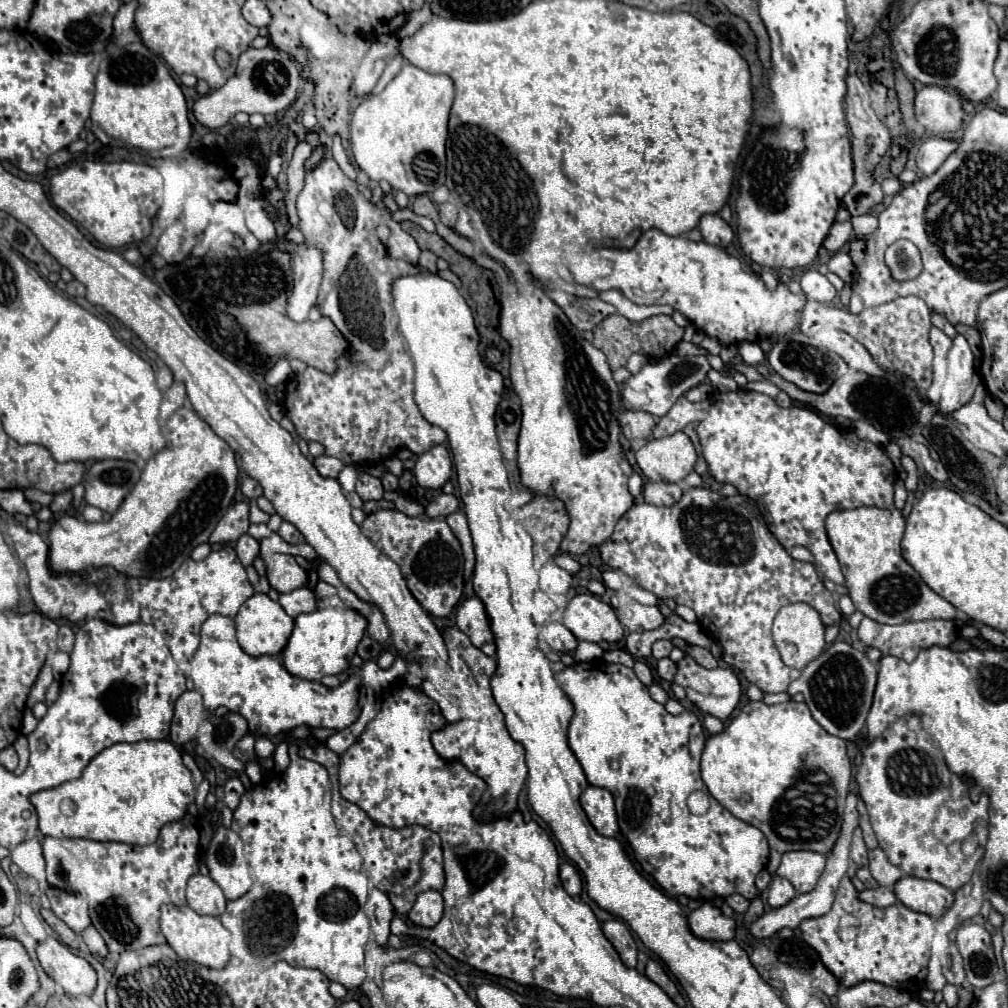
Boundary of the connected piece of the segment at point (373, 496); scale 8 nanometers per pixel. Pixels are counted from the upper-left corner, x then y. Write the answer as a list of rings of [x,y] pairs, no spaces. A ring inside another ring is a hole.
[[[367,473],[359,475],[355,491],[363,501],[379,501],[379,499],[383,499],[383,493],[385,493],[381,481],[373,475],[367,475]]]

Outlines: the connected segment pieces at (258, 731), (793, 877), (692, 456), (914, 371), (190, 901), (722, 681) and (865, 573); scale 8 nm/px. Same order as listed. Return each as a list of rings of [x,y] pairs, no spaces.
[[[211,615],[201,629],[201,647],[191,659],[191,677],[195,689],[203,695],[207,711],[227,707],[241,713],[255,737],[275,737],[295,727],[325,727],[343,731],[351,727],[359,715],[359,690],[363,687],[357,675],[351,675],[339,687],[325,687],[317,681],[305,681],[291,675],[279,657],[249,657],[235,639],[235,623],[223,615]]]
[[[791,851],[783,855],[777,875],[789,879],[797,893],[809,893],[817,885],[823,869],[825,855],[813,851]]]
[[[675,433],[663,439],[649,439],[635,453],[635,459],[649,481],[679,483],[693,471],[697,453],[685,433]]]
[[[899,297],[889,303],[863,309],[861,313],[853,315],[843,307],[835,307],[833,303],[821,305],[813,299],[807,301],[805,309],[801,311],[799,319],[795,321],[797,331],[813,337],[823,327],[835,327],[839,331],[849,333],[855,337],[861,345],[867,347],[867,351],[873,355],[873,359],[883,367],[895,371],[895,377],[907,375],[907,387],[917,389],[921,395],[931,387],[933,381],[933,349],[929,345],[929,329],[931,329],[931,311],[919,297]]]
[[[193,875],[187,883],[187,905],[199,915],[221,917],[225,913],[227,899],[211,877]]]
[[[685,655],[677,663],[677,673],[675,673],[673,681],[685,689],[687,699],[691,703],[695,703],[703,713],[719,717],[721,721],[727,721],[727,717],[733,713],[733,709],[740,702],[742,694],[741,685],[739,685],[737,675],[733,673],[733,669],[729,669],[729,667],[717,667],[717,669],[709,671],[709,669],[703,669],[699,663],[695,663],[695,659]]]
[[[857,507],[849,511],[833,511],[827,517],[827,535],[841,563],[853,605],[865,617],[885,625],[923,619],[953,619],[957,609],[929,589],[919,573],[903,559],[903,533],[905,519],[897,509]]]

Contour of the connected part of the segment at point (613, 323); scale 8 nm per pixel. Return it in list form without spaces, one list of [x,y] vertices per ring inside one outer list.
[[[615,313],[615,315],[603,319],[593,329],[593,335],[595,335],[593,345],[607,355],[611,371],[615,371],[619,367],[625,367],[631,353],[643,353],[643,355],[647,355],[651,359],[661,359],[661,357],[671,355],[673,349],[675,349],[675,343],[681,341],[681,333],[683,333],[683,329],[681,327],[675,329],[675,323],[673,323],[673,319],[669,315],[655,315],[655,317],[645,319],[645,321],[633,323],[633,321],[625,319],[623,315]]]

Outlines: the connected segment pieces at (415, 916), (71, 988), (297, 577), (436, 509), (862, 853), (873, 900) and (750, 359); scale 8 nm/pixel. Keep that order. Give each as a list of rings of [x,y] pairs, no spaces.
[[[423,891],[417,895],[411,911],[407,913],[409,921],[419,927],[435,927],[443,917],[443,897],[439,891]]]
[[[47,937],[37,945],[37,959],[43,971],[63,987],[69,997],[91,995],[97,985],[95,969],[65,947],[59,939]]]
[[[273,555],[267,563],[267,579],[279,593],[289,593],[307,585],[307,571],[301,569],[291,555]]]
[[[439,493],[435,495],[427,507],[425,507],[425,517],[429,519],[437,519],[437,517],[447,517],[451,515],[453,511],[457,511],[459,507],[459,501],[455,495],[445,495],[445,493]]]
[[[855,829],[853,833],[853,843],[851,843],[851,859],[857,867],[865,867],[867,865],[867,847],[863,843],[861,837],[861,829]]]
[[[877,887],[877,889],[865,889],[859,893],[859,899],[863,903],[875,905],[875,907],[889,907],[897,901],[895,893],[891,887]]]
[[[739,343],[739,355],[747,365],[759,365],[765,361],[765,355],[757,343]]]

